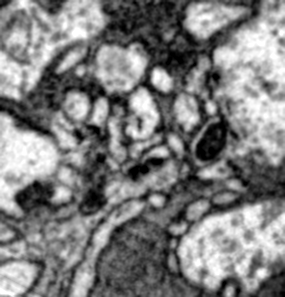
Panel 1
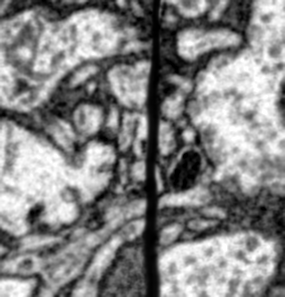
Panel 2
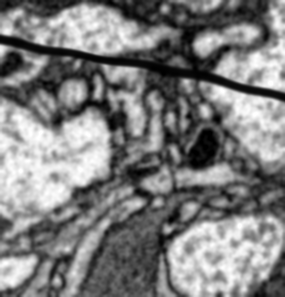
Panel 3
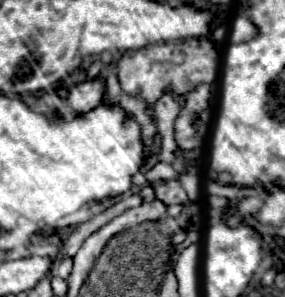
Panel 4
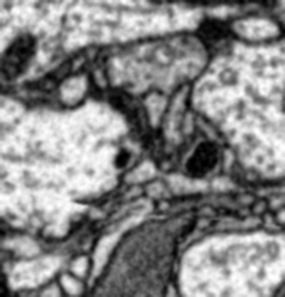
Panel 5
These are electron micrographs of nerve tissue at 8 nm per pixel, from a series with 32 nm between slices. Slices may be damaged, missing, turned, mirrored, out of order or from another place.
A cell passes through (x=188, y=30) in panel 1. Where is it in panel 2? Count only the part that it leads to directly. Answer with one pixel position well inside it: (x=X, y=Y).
(x=191, y=43)

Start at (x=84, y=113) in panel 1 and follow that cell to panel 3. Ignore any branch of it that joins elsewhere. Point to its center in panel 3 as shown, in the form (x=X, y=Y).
(x=73, y=92)

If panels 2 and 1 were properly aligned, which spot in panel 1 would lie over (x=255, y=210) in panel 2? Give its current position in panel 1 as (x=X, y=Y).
(x=280, y=181)

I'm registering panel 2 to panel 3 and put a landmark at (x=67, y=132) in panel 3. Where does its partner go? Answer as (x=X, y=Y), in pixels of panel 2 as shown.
(x=80, y=152)

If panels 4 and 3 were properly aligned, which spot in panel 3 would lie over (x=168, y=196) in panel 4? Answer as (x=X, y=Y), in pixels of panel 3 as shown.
(x=157, y=186)

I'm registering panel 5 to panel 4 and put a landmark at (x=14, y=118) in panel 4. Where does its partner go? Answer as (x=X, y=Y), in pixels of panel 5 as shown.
(x=7, y=115)

